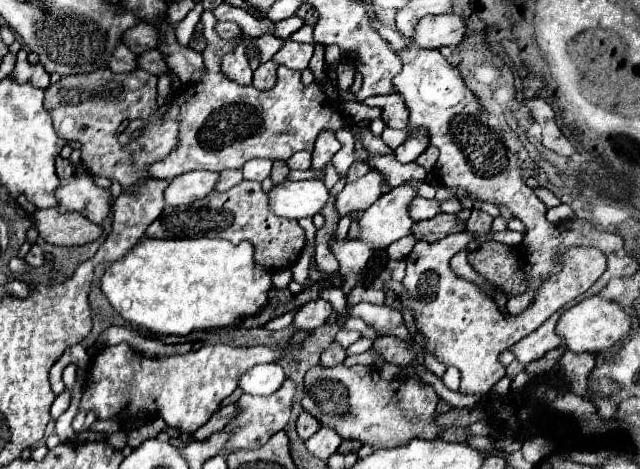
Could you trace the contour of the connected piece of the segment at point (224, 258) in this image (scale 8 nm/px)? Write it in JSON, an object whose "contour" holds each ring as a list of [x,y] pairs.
{"contour":[[[143,237],[121,261],[111,263],[111,267],[103,273],[101,289],[103,289],[103,293],[107,295],[107,299],[109,299],[109,303],[113,305],[113,309],[115,309],[125,321],[129,321],[131,325],[143,329],[145,333],[151,331],[153,335],[177,335],[177,337],[187,337],[187,335],[191,335],[193,331],[213,331],[213,329],[237,327],[237,325],[239,325],[239,319],[257,315],[257,313],[269,303],[269,291],[273,289],[273,283],[271,283],[271,271],[253,261],[253,245],[249,245],[249,241],[241,241],[239,245],[233,245],[231,241],[225,241],[225,239],[177,239],[177,241],[169,241],[169,239],[147,239],[147,237]]]}

